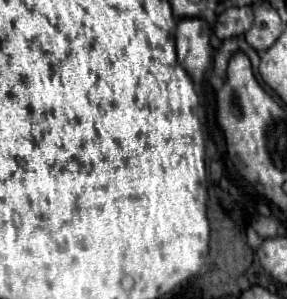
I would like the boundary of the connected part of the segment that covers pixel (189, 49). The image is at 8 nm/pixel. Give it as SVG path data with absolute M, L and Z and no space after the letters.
M196 17L182 19L176 31L176 51L180 65L188 71L194 83L200 83L212 55L210 23Z

